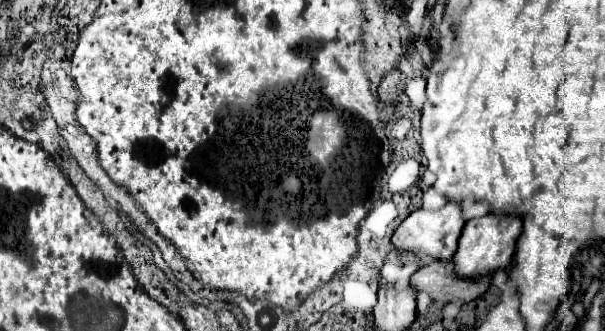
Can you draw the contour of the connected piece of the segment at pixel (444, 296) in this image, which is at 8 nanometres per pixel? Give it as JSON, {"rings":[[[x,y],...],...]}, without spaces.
{"rings":[[[433,260],[431,264],[419,268],[411,276],[411,288],[415,292],[429,294],[435,302],[471,302],[479,298],[489,288],[491,278],[483,280],[463,280],[457,274],[453,274],[451,266],[439,260]]]}

